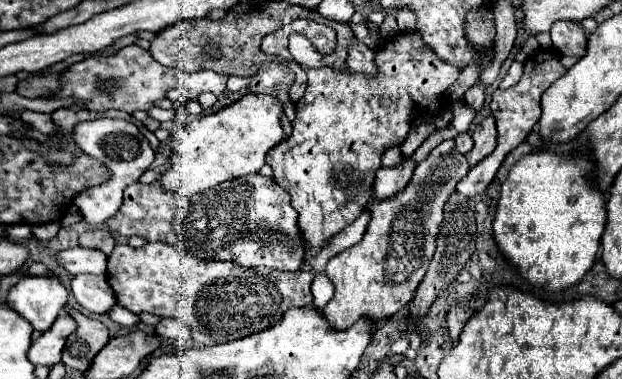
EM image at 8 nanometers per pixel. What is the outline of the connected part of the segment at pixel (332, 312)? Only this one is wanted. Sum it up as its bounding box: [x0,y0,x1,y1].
[323,140,469,330]

